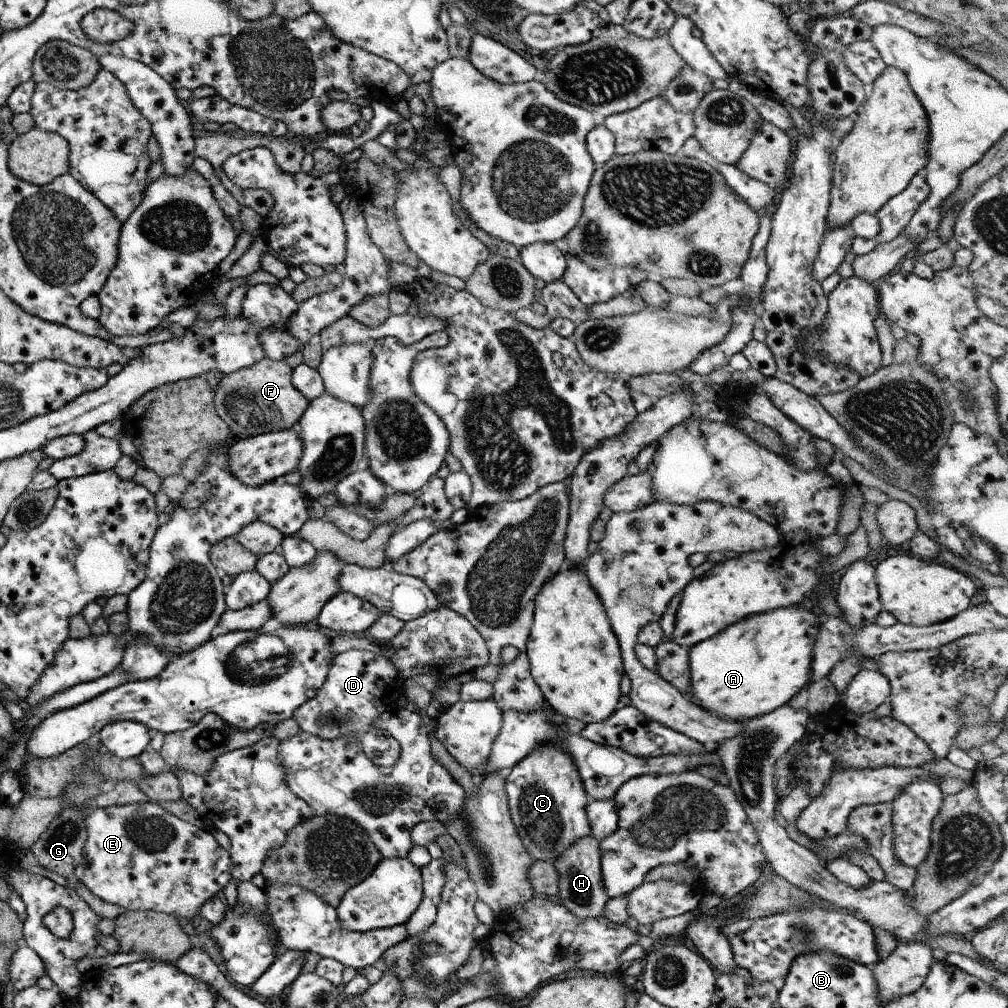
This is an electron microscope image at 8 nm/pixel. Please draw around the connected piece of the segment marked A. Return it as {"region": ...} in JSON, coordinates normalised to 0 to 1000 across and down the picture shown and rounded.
{"region":[[[801,599],[784,600],[756,609],[746,609],[730,619],[724,619],[720,625],[698,635],[684,644],[688,698],[696,704],[722,715],[742,714],[768,706],[782,698],[796,683],[804,678],[806,667],[806,645],[810,631],[813,627],[813,616]]]}

